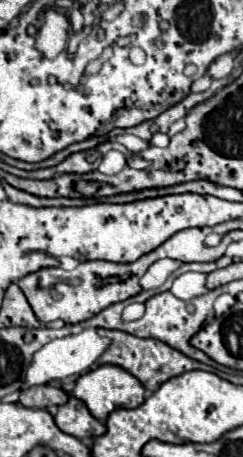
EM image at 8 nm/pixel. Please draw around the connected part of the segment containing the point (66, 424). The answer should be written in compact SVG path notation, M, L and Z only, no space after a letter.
M70 396L66 404L58 406L58 414L54 416L54 420L62 432L84 440L92 440L106 432L104 422L96 420L86 408L86 404L74 396Z

